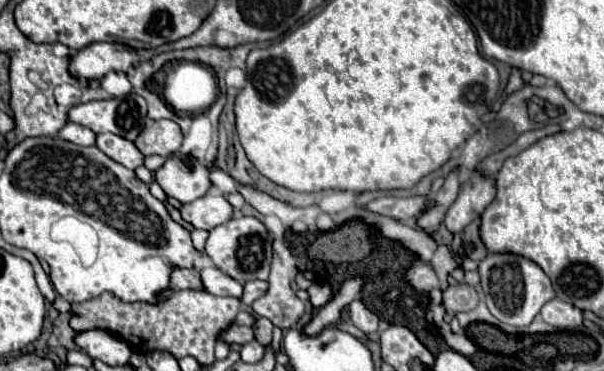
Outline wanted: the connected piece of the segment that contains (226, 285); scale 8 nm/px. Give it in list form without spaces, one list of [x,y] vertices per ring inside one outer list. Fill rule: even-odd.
[[[217,267],[201,269],[201,281],[205,283],[205,291],[209,291],[211,295],[231,295],[241,299],[243,285],[231,279],[229,275],[225,275],[223,271],[219,271]]]

